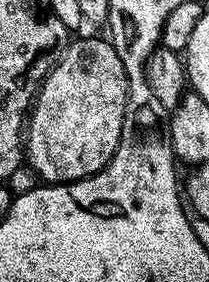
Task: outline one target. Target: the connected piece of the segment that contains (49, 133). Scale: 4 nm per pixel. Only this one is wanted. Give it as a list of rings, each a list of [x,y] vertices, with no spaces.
[[[73,40],[36,91],[22,141],[27,168],[44,183],[93,177],[116,154],[127,98],[126,71],[111,40]]]

